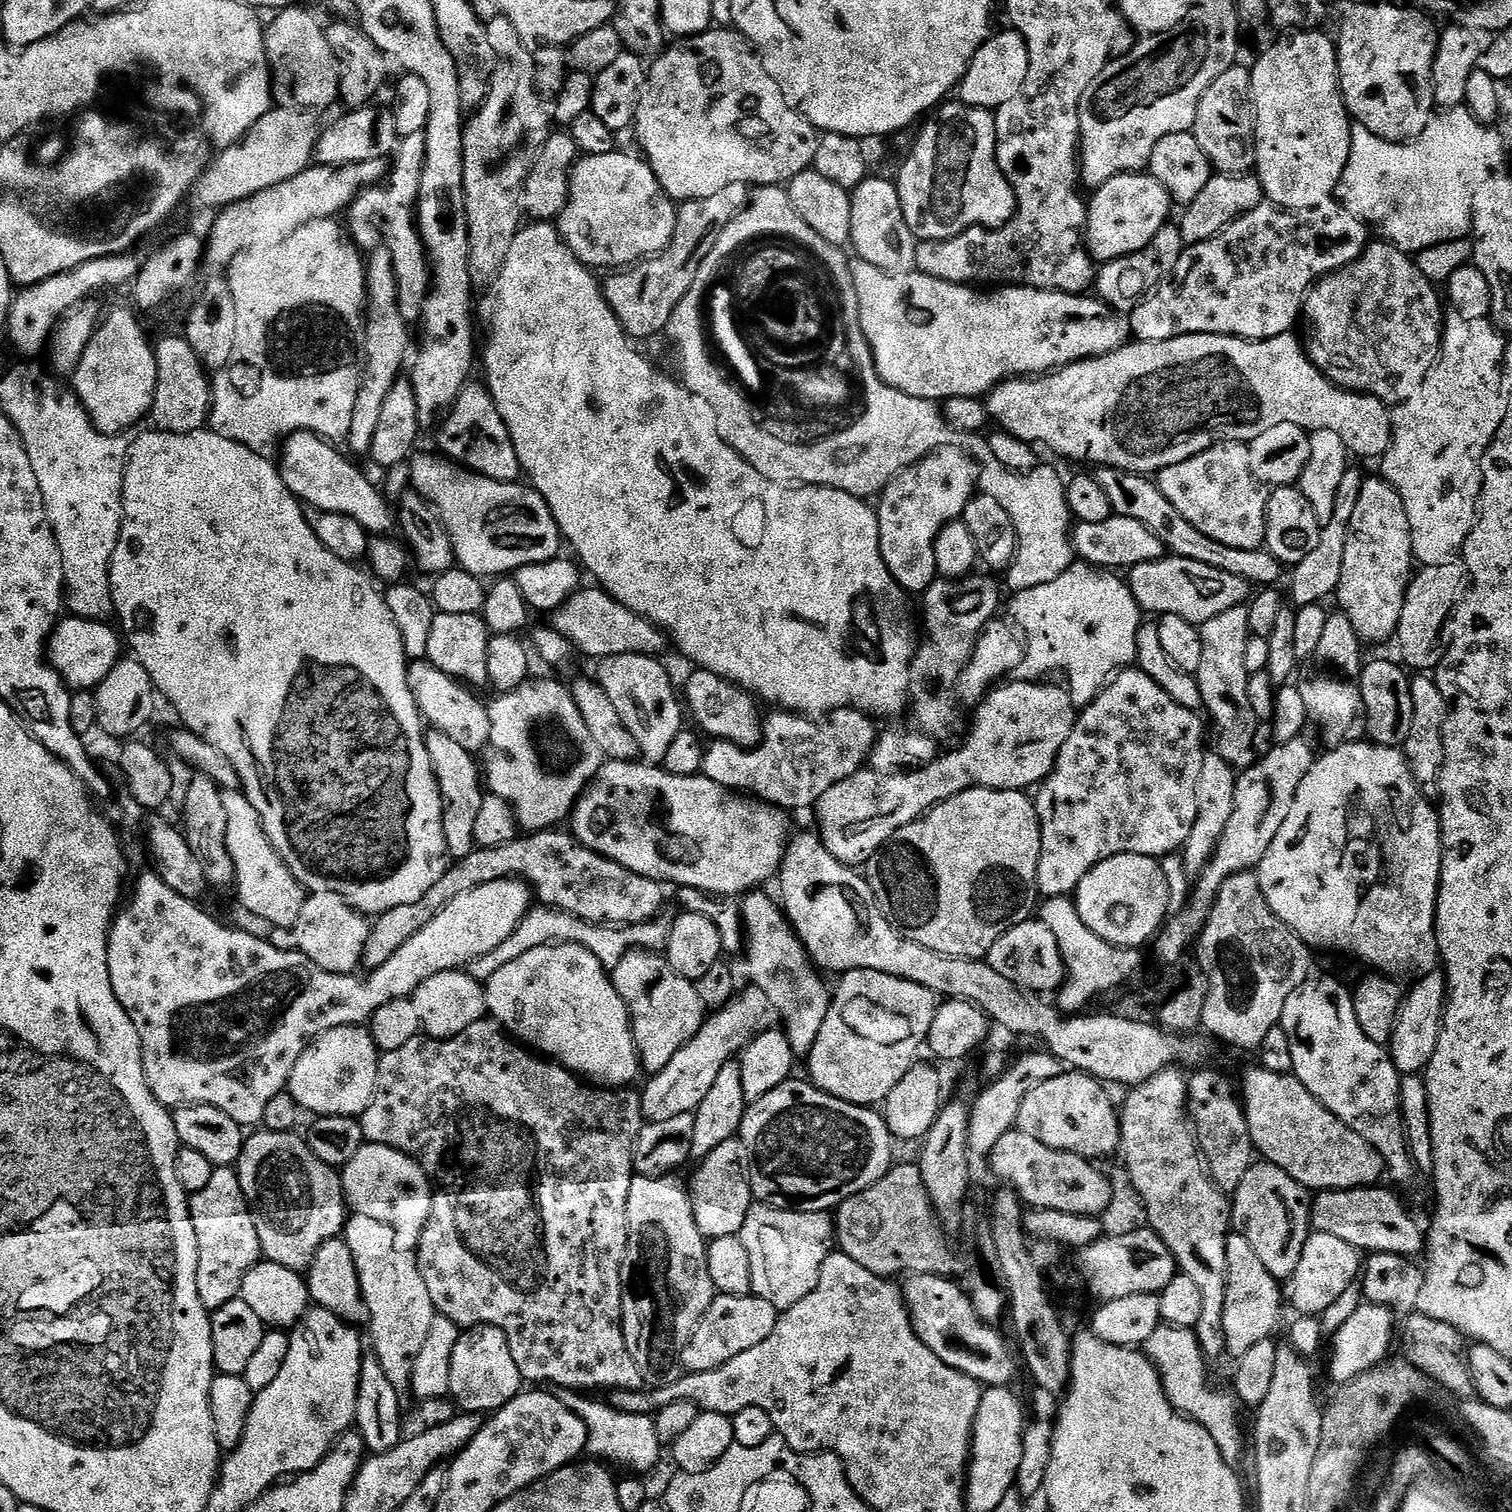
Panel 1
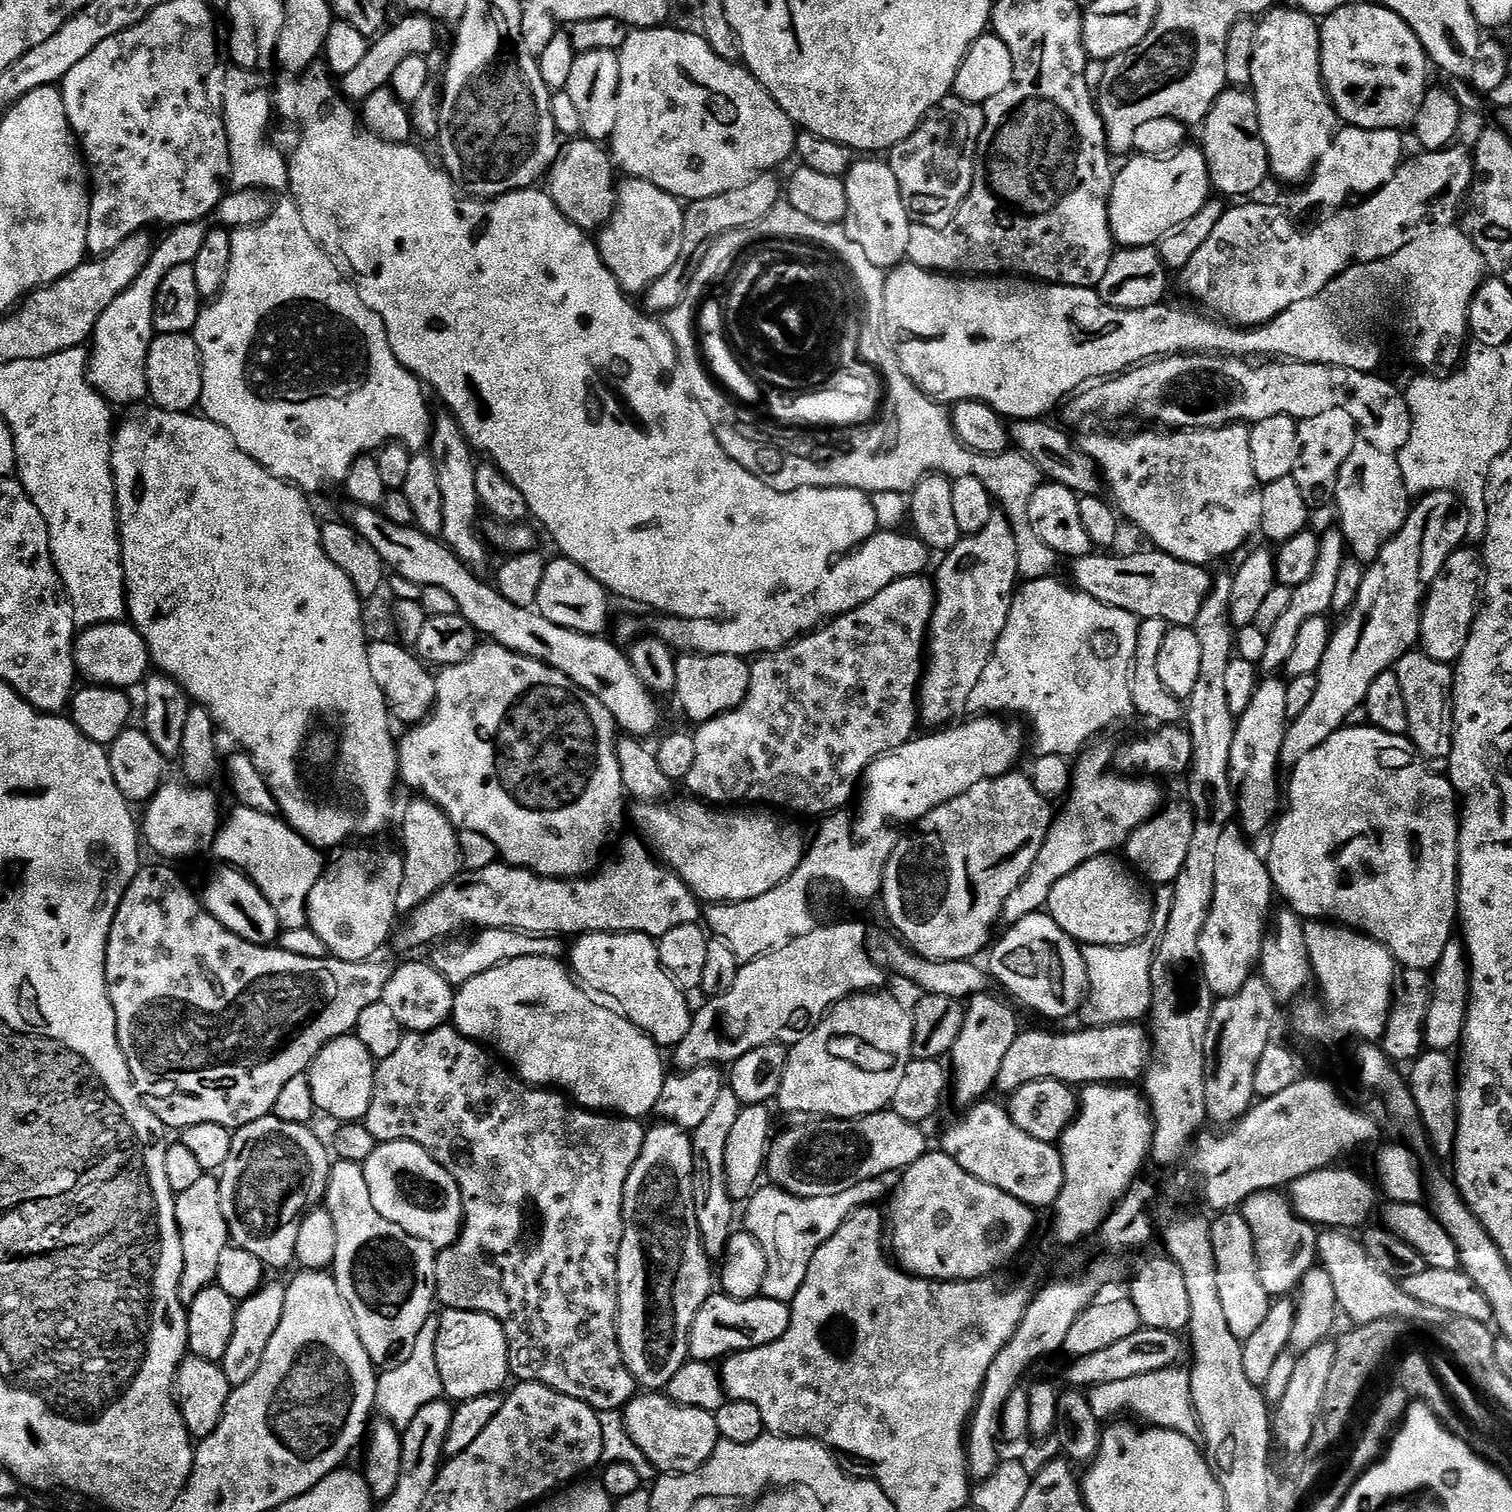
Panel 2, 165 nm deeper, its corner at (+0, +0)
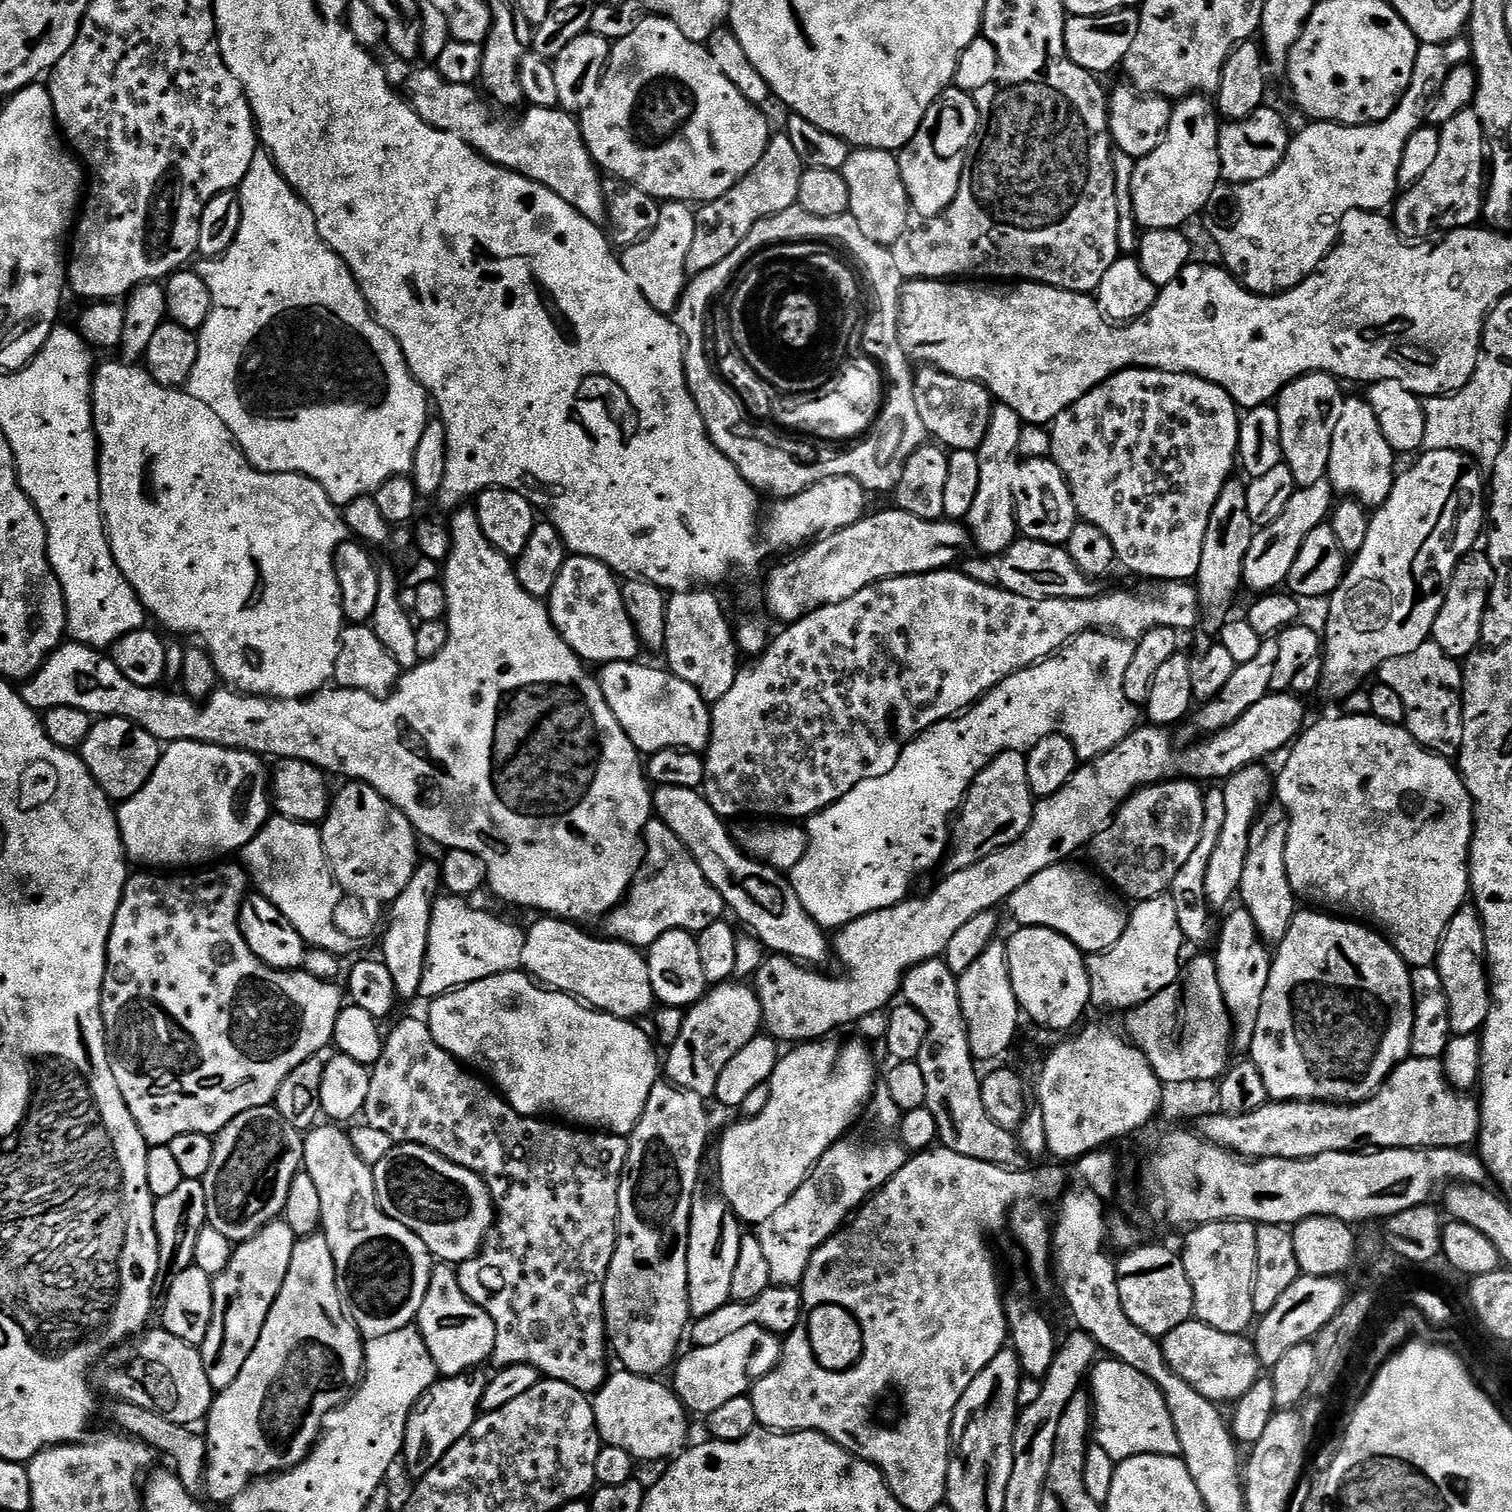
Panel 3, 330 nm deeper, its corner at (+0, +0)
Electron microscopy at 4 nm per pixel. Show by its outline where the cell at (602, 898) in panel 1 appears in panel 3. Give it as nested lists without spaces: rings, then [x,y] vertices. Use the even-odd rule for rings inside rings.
[[[659,818],[649,820],[643,833],[644,843],[640,869],[636,872],[632,885],[628,887],[627,897],[615,910],[603,917],[603,935],[609,940],[620,940],[624,944],[631,944],[634,948],[646,950],[654,942],[658,942],[658,938],[662,938],[662,934],[666,934],[670,930],[686,930],[695,934],[706,930],[706,926],[714,926],[714,922],[725,919],[726,905],[722,894],[718,894],[718,890],[714,890],[714,886],[710,886],[710,882],[702,874],[698,862],[694,862],[690,850],[686,850],[686,846],[682,846],[678,834],[674,834],[674,830],[670,830],[670,826],[666,826]]]

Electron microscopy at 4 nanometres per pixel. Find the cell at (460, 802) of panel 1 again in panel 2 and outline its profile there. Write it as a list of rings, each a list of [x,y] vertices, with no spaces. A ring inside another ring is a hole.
[[[412,798],[404,808],[404,817],[400,820],[400,836],[404,839],[404,848],[402,855],[404,857],[404,869],[402,870],[402,886],[398,886],[398,906],[397,913],[411,914],[418,906],[425,904],[442,886],[449,884],[451,880],[456,879],[462,871],[460,863],[460,838],[458,830],[448,821],[447,816],[438,805],[431,804],[430,801],[423,798]]]

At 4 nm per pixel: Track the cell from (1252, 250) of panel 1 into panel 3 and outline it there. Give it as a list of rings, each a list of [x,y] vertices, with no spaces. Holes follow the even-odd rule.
[[[1475,110],[1460,112],[1440,128],[1440,153],[1430,170],[1426,170],[1420,181],[1395,201],[1396,231],[1405,241],[1424,242],[1437,234],[1447,234],[1456,228],[1473,227],[1481,219],[1485,191],[1484,127]]]

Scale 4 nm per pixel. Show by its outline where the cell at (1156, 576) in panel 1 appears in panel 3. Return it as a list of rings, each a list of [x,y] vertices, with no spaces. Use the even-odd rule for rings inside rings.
[[[1028,537],[1017,539],[999,556],[974,556],[974,559],[965,565],[963,563],[962,570],[975,581],[993,584],[1034,601],[1088,600],[1099,595],[1102,590],[1097,581],[1086,577],[1078,570],[1065,547],[1038,542]]]

